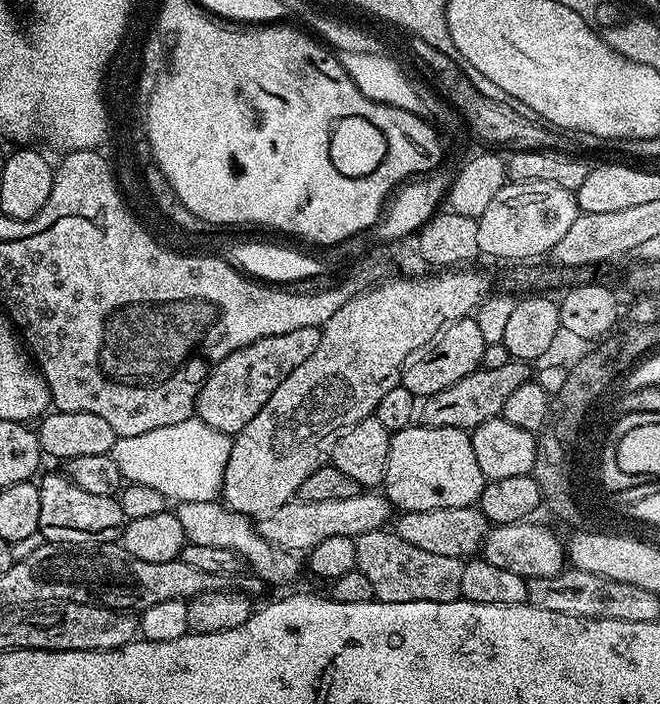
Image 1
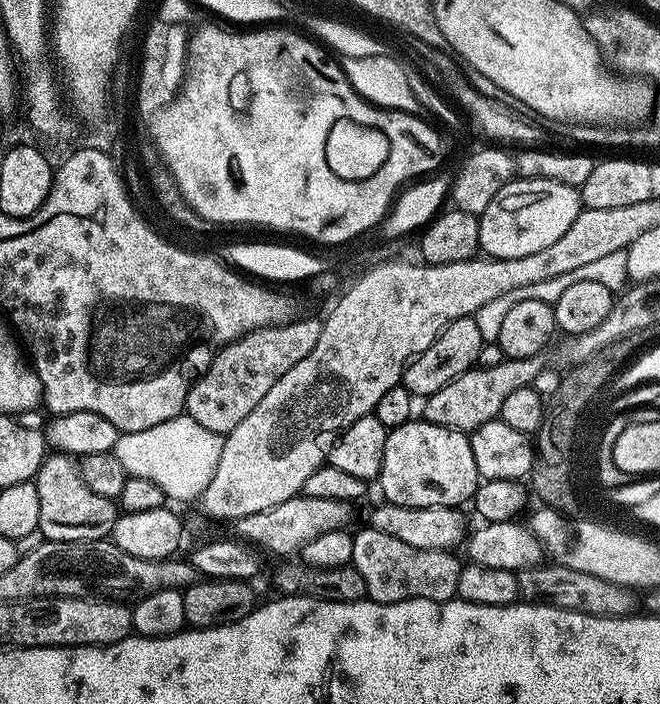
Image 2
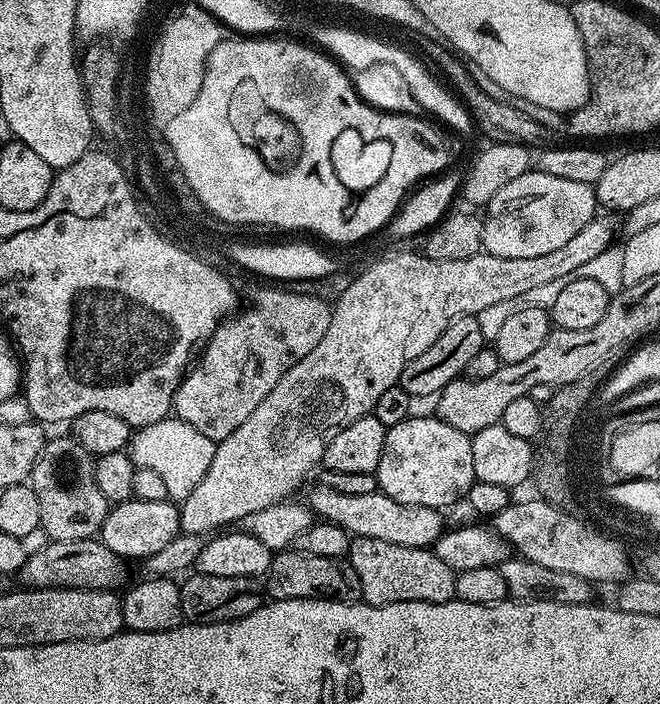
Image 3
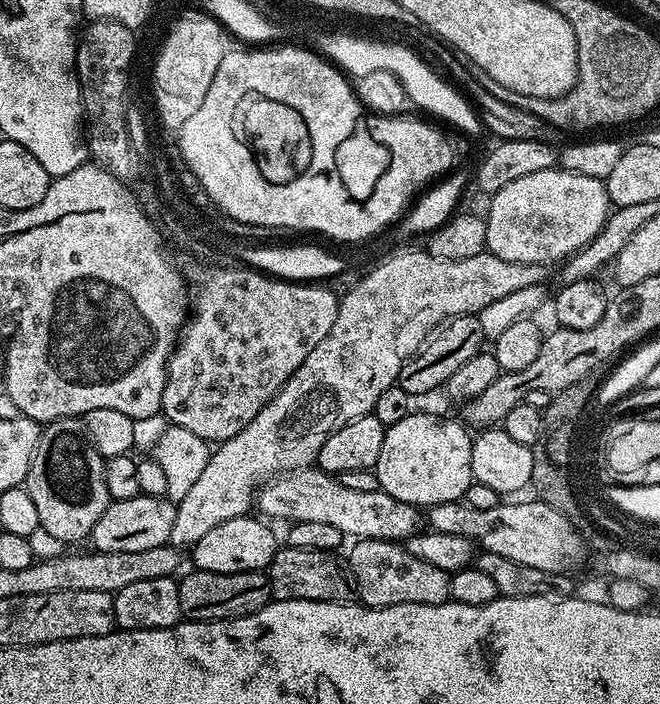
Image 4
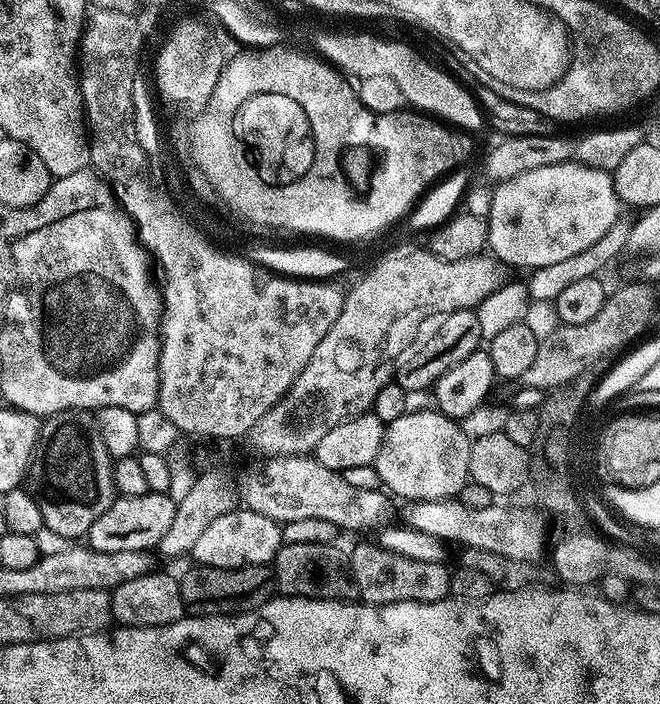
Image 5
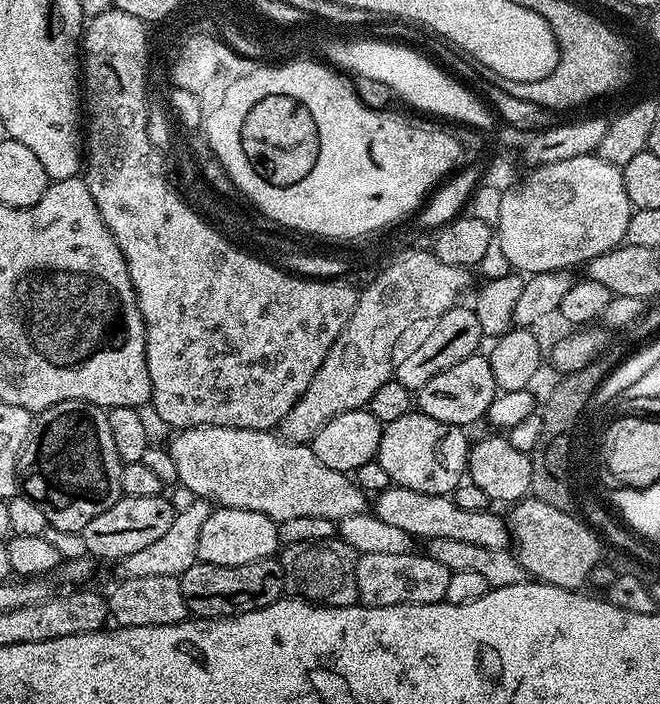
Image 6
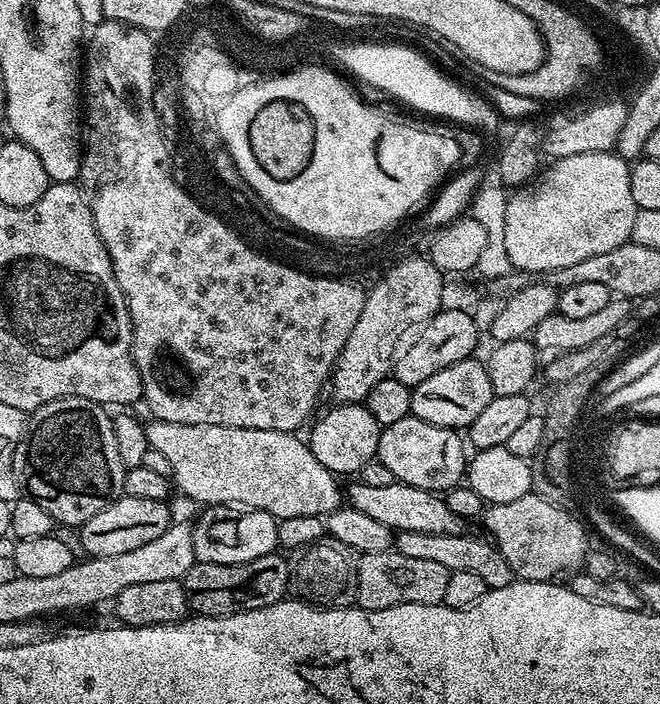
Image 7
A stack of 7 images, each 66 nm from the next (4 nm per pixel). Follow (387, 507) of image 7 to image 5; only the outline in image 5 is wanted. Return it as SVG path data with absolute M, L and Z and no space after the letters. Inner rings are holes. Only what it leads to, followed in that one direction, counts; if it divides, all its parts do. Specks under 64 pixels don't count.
M459 498L450 500L409 500L403 505L403 523L414 530L422 530L422 534L434 534L434 538L449 545L460 544L461 549L490 550L490 554L502 554L502 558L514 558L527 564L539 561L544 548L544 530L539 522L528 512L515 512L512 508L503 508L503 503L493 502L486 510L470 510L470 506L462 506Z

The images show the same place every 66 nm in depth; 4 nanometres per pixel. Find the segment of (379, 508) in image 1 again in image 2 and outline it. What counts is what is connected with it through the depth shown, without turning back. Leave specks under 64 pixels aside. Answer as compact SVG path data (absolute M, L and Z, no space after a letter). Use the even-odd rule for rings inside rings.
M301 494L279 503L268 511L259 511L258 514L250 514L236 520L235 535L255 547L260 546L280 556L276 558L292 558L297 555L300 546L313 538L318 538L319 534L343 527L346 511L347 505L334 499L310 498Z

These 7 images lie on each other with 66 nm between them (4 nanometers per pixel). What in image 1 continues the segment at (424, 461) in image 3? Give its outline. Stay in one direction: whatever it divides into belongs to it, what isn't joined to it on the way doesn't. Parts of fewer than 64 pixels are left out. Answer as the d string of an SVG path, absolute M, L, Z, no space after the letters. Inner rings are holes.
M413 426L391 433L382 488L397 509L466 508L479 501L485 483L478 458L474 458L472 437L465 429Z

